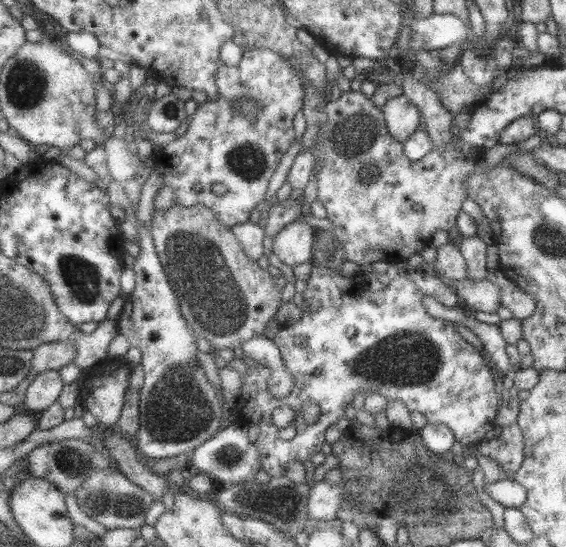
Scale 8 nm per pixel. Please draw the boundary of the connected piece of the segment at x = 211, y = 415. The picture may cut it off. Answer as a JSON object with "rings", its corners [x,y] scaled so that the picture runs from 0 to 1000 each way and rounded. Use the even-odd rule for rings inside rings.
{"rings":[[[242,400],[240,406],[247,452],[233,490],[239,497],[240,528],[224,543],[217,570],[205,589],[212,611],[223,614],[230,633],[249,640],[249,665],[256,680],[254,702],[247,711],[247,784],[237,803],[239,812],[256,837],[304,837],[341,823],[383,792],[390,771],[389,731],[380,722],[382,713],[362,695],[360,673],[345,656],[350,640],[343,605],[329,581],[323,581],[314,543],[307,537],[293,488],[276,455],[269,415],[246,411]]]}

